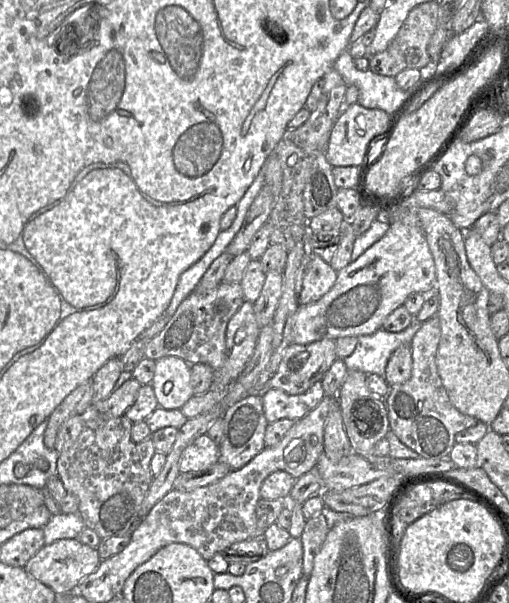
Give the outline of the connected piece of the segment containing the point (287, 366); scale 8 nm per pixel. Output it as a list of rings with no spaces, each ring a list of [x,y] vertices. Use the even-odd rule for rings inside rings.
[[[322,339],[309,344],[291,344],[282,355],[277,371],[262,387],[261,391],[253,391],[250,395],[262,396],[268,390],[280,389],[290,395],[298,395],[307,391],[314,383],[321,381],[324,374],[337,359],[335,340]]]

